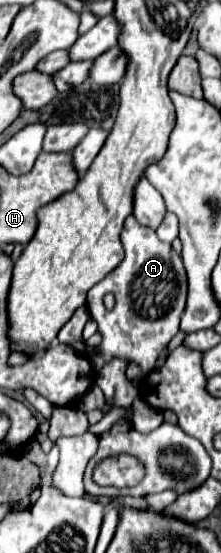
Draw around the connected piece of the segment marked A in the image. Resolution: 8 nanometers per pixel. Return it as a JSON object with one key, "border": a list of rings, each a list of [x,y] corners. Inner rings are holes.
{"border":[[[128,217],[124,223],[120,239],[126,251],[124,261],[88,291],[86,305],[102,333],[98,353],[88,355],[88,359],[98,371],[112,357],[122,357],[136,361],[146,375],[154,369],[158,353],[170,343],[180,327],[180,313],[184,311],[186,301],[186,273],[178,253],[174,253],[170,245],[164,245],[152,229],[140,225],[134,217]],[[108,293],[116,297],[112,309],[104,307],[104,295]]]}

